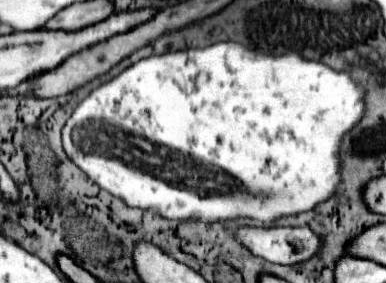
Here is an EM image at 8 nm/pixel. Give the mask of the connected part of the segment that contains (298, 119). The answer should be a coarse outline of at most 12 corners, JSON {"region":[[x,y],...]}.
{"region":[[226,41],[148,56],[62,128],[130,208],[314,210],[366,88]]}

